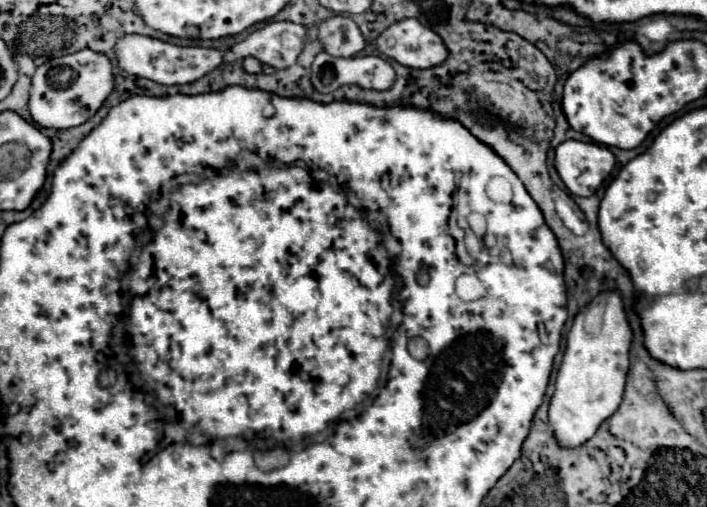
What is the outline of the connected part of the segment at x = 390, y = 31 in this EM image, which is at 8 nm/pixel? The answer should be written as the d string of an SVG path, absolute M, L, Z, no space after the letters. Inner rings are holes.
M403 19L393 23L376 40L381 53L411 69L429 69L443 65L449 49L443 39L417 19Z

